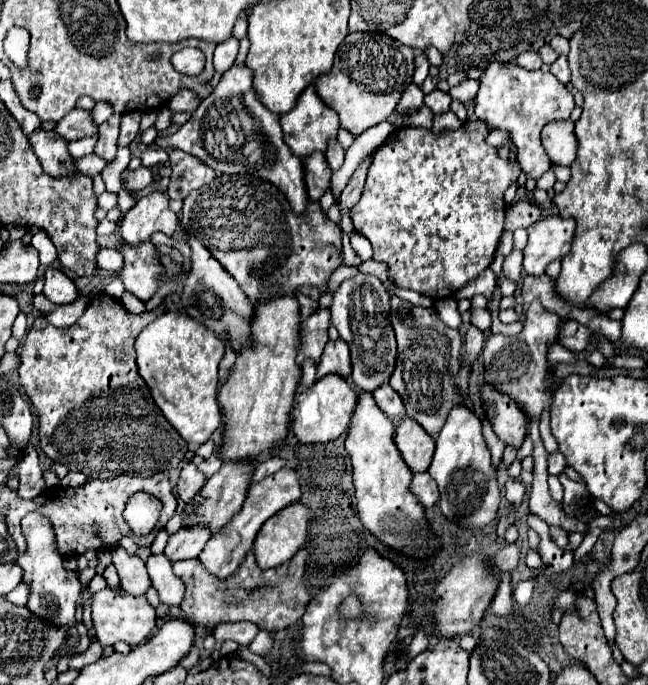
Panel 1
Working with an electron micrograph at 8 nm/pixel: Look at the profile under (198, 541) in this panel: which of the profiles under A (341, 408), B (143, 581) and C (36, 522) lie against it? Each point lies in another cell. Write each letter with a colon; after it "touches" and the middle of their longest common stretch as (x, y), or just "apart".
A: apart
B: apart
C: apart

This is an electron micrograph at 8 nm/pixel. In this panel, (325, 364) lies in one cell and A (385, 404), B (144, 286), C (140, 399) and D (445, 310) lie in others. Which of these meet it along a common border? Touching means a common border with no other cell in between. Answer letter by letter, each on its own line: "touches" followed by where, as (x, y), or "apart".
A: apart
B: apart
C: apart
D: apart

